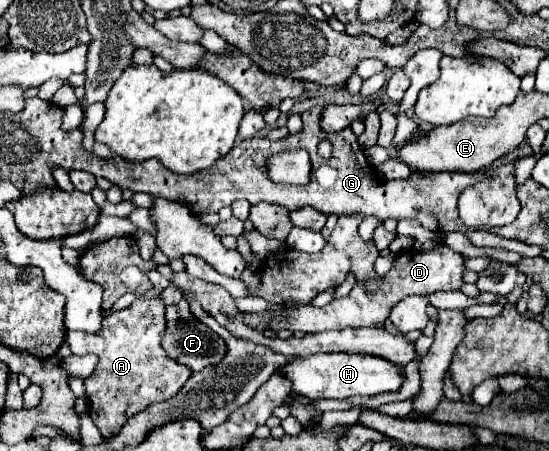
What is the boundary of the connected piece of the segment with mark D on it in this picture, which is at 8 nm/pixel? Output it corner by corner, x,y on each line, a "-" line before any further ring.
439,244
439,248
431,250
431,252
403,252
395,258
393,262
393,268
385,274
385,286
381,290
377,290
375,294
367,294
363,286
355,286
349,296
345,298
339,298
339,300
333,300
329,302
327,306
323,308
315,308
315,306
299,306
297,310
295,308
287,308
287,316
285,318
279,318
275,312
267,310
267,312
261,312
261,314
243,314
245,322
257,330
281,330
281,328
287,328
287,330
303,330
303,332
323,332
323,330
329,330
329,328
359,328
359,326
375,326
379,322
385,322
385,318
389,316
391,308
401,302
403,298
411,296
411,294
421,294
421,296
429,296
433,292
439,292
439,290
459,290
461,284
463,284
463,256
453,252
447,244

